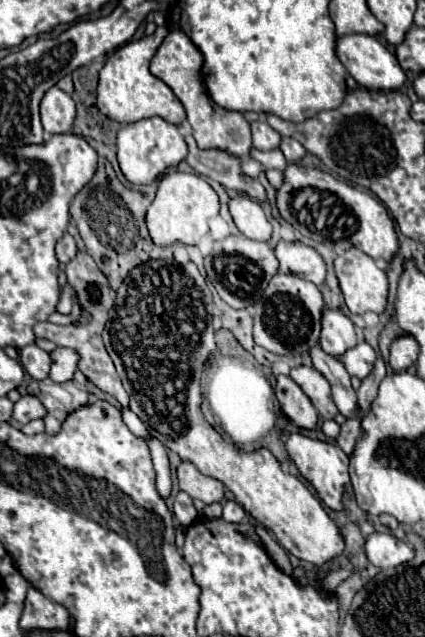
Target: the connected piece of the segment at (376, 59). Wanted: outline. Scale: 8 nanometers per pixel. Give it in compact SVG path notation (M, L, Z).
M343 35L337 39L337 57L349 71L349 75L361 85L371 91L395 91L403 87L407 81L405 71L399 67L397 59L375 39L369 35Z

